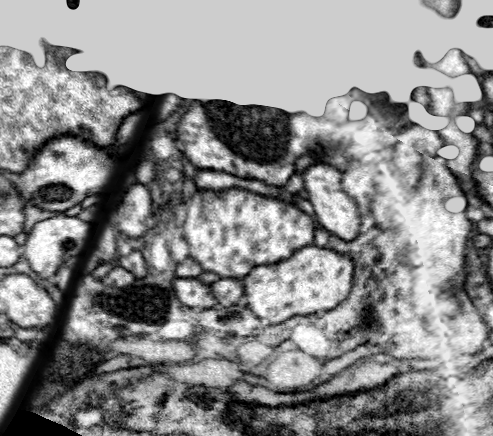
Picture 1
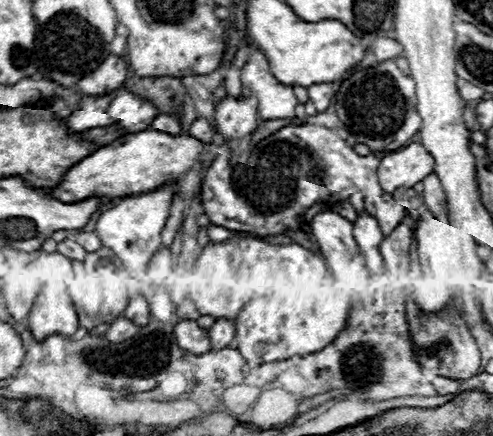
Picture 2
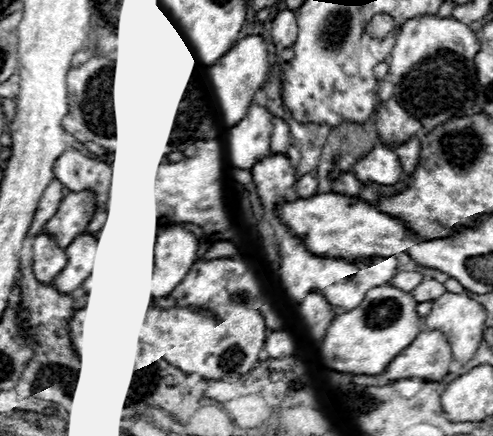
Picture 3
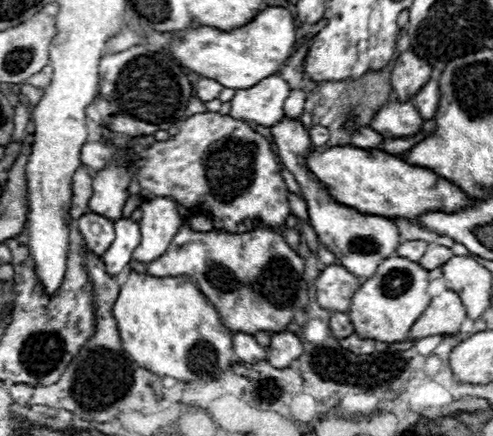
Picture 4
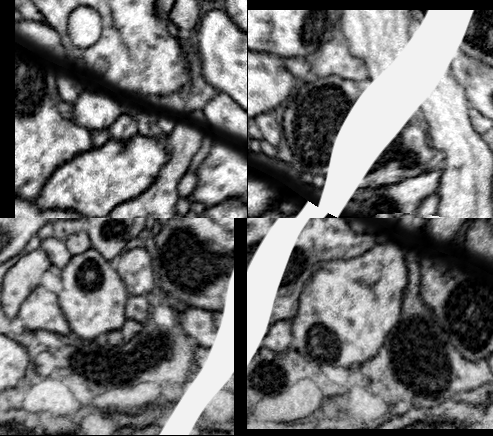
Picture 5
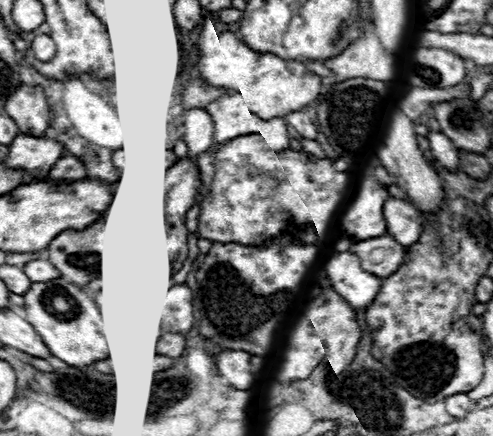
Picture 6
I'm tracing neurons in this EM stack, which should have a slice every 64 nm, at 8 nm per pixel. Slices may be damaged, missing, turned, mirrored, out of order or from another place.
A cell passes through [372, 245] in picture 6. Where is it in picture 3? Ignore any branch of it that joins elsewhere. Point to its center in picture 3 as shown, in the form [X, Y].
[49, 262]

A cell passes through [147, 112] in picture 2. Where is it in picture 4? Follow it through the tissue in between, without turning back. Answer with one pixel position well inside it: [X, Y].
[394, 119]

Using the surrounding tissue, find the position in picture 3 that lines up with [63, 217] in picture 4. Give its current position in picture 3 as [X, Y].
[16, 237]

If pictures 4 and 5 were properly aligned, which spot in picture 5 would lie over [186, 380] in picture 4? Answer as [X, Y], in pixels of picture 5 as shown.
[341, 361]

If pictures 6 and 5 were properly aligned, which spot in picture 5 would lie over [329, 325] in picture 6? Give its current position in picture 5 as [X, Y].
[380, 274]

